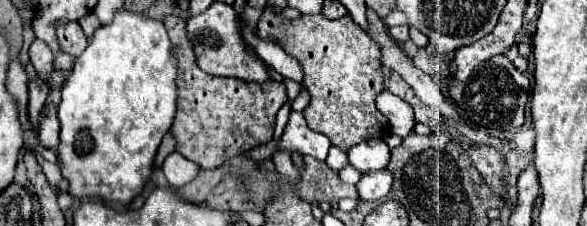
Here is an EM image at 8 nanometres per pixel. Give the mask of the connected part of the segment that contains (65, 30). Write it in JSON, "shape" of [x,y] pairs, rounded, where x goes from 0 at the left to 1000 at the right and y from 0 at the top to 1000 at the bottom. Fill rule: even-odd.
{"shape":[[[99,97],[95,106],[95,159],[99,159],[99,204],[119,239],[119,248],[133,248],[143,212],[147,212],[147,159],[140,142],[140,124],[133,115],[133,97]]]}

